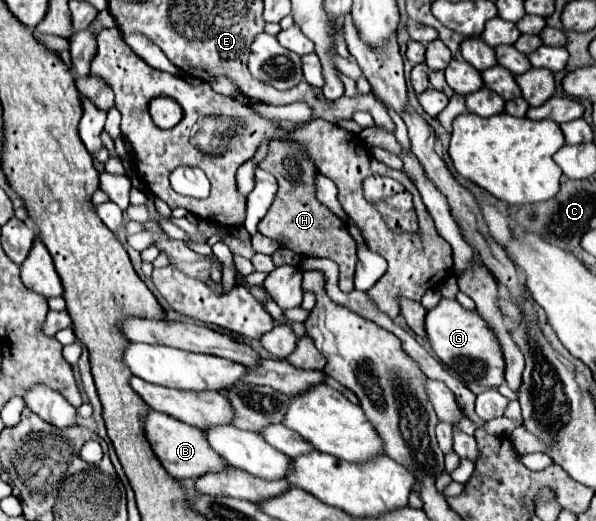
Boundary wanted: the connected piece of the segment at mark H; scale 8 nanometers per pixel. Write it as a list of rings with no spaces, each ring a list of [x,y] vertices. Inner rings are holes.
[[[272,139],[268,157],[258,165],[264,171],[270,171],[278,181],[278,193],[274,197],[274,203],[270,205],[266,217],[258,223],[258,231],[274,241],[278,241],[282,247],[292,249],[300,255],[316,255],[316,257],[328,257],[340,267],[340,289],[352,291],[354,289],[354,265],[356,265],[356,243],[352,235],[348,233],[348,227],[344,221],[340,221],[328,207],[324,207],[316,199],[316,175],[318,169],[314,161],[308,157],[304,147],[298,141],[290,139]],[[284,157],[296,157],[300,161],[304,177],[300,181],[290,179],[286,169],[282,167]]]

